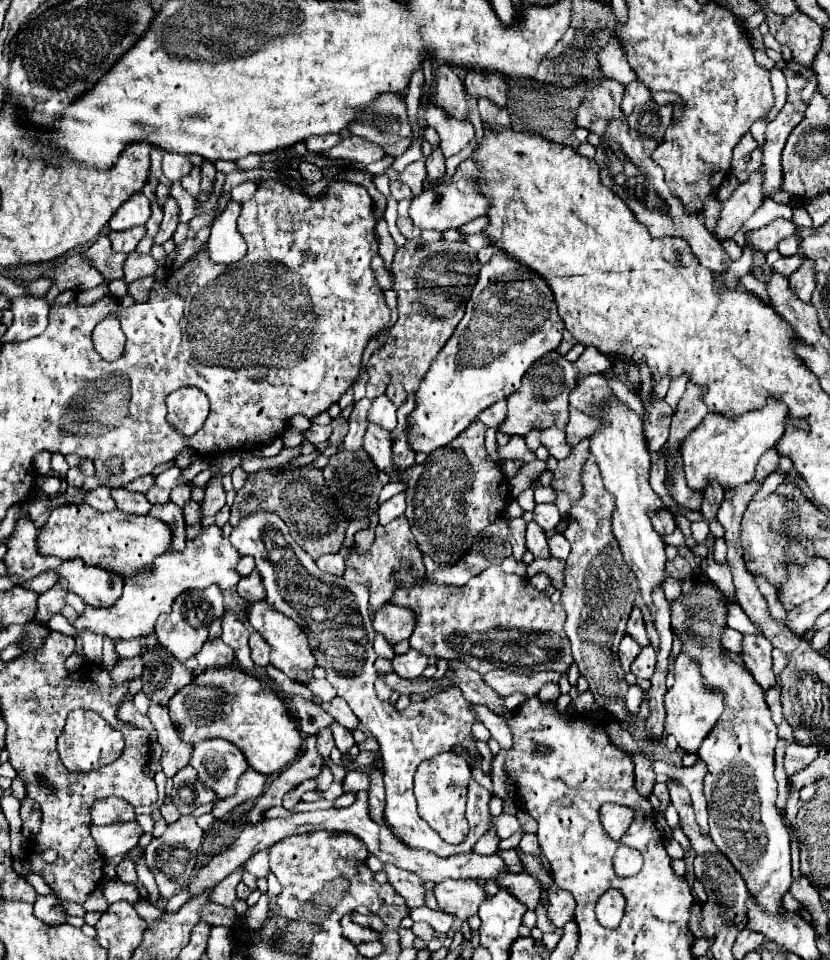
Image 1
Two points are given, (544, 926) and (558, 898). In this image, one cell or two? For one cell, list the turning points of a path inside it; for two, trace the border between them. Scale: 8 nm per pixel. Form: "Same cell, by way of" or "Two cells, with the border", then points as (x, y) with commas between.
Two cells, with the border (548, 889), (549, 908), (547, 910), (547, 916), (549, 916), (549, 919), (551, 920), (553, 925), (563, 929)

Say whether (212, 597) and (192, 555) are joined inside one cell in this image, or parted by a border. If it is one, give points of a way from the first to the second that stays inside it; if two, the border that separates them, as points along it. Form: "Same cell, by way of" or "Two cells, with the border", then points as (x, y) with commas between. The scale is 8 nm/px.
Two cells, with the border (154, 633), (160, 615), (170, 614), (173, 602), (181, 594), (189, 592), (189, 590), (206, 590), (212, 585), (217, 585), (223, 591)

